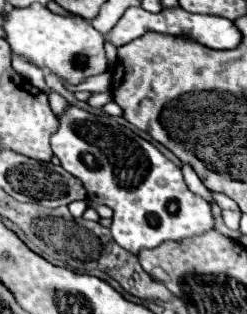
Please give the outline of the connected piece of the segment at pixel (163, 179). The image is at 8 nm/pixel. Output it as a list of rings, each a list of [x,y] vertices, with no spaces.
[[[67,107],[65,113],[59,115],[59,127],[51,137],[51,149],[61,161],[61,167],[77,175],[89,199],[115,211],[111,235],[117,245],[131,253],[153,249],[169,239],[193,237],[213,229],[209,203],[187,189],[181,169],[149,141],[117,123],[115,117]]]

